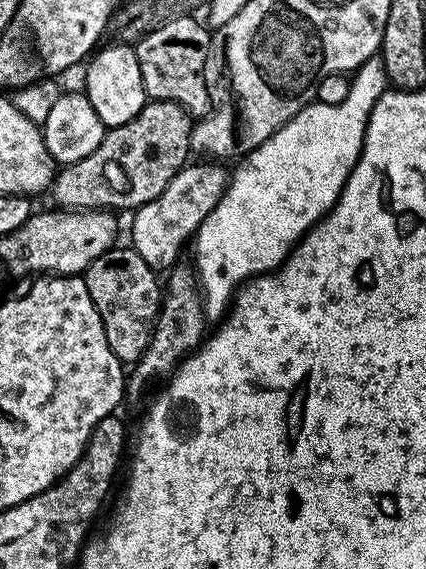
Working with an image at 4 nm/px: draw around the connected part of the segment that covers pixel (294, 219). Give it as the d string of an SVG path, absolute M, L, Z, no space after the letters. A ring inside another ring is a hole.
M374 57L358 67L352 76L347 97L339 105L312 102L289 123L284 123L263 145L248 152L245 160L232 172L229 187L219 205L197 228L197 263L195 270L205 300L205 318L220 321L225 318L237 293L246 279L276 271L285 262L293 248L311 228L337 203L347 177L359 161L369 114L379 97L387 90L385 69L380 58Z

